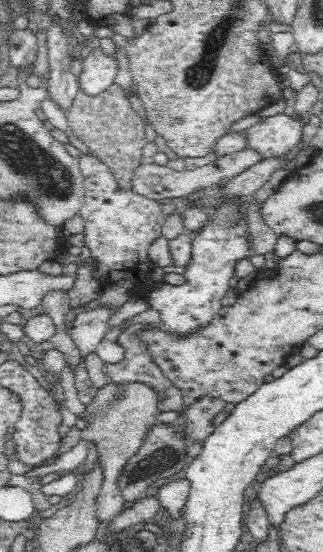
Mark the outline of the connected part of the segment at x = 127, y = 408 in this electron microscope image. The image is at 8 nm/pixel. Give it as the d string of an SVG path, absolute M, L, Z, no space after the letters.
M134 381L134 383L110 383L104 388L99 388L96 397L90 404L86 405L85 419L87 424L82 429L80 437L85 441L94 441L100 453L100 461L102 461L104 473L104 485L94 509L96 509L96 520L98 523L112 519L126 501L116 485L117 476L120 473L120 467L126 462L128 457L136 453L138 445L145 432L154 425L161 422L159 418L164 412L156 406L156 394L152 388Z

